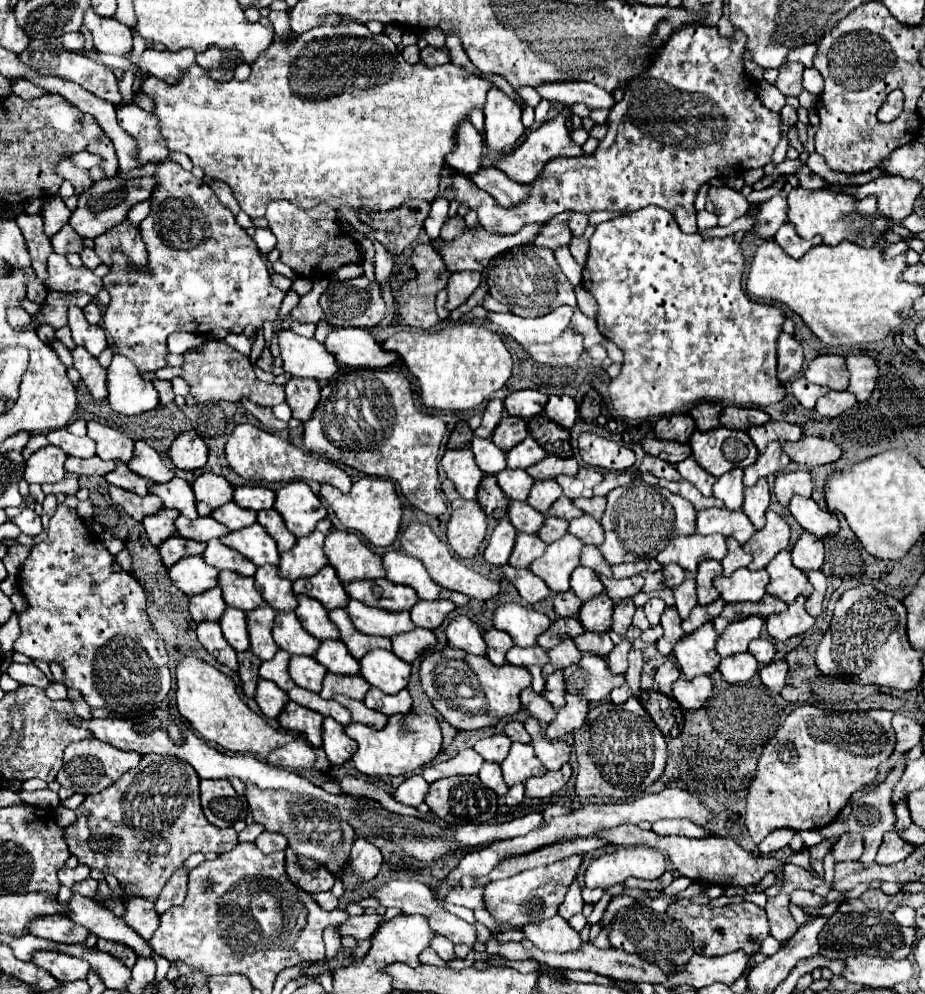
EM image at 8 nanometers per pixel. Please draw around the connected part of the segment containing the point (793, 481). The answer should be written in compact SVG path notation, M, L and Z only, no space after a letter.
M803 469L779 473L777 479L775 479L775 497L783 507L787 507L789 499L793 495L811 497L811 487L809 485L811 485L811 475Z

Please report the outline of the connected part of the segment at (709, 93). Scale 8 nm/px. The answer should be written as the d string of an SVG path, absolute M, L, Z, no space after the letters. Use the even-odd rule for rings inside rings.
M685 25L681 27L677 33L673 33L669 37L669 41L661 47L661 51L655 55L655 59L651 61L649 69L643 71L641 75L637 75L635 79L631 79L627 85L625 85L625 95L621 101L615 103L615 107L611 109L609 113L609 119L607 119L607 135L605 139L599 143L599 147L595 149L593 155L579 155L579 157L559 157L559 159L551 159L551 163L547 163L547 167L543 169L543 179L535 179L531 183L531 195L529 199L525 199L519 207L513 207L513 209L503 209L499 207L499 203L495 203L495 199L491 195L487 195L483 189L475 187L475 183L471 183L469 177L461 175L461 173L455 173L451 177L451 191L453 191L453 197L465 205L467 209L475 211L477 213L477 219L479 219L479 225L485 229L485 231L499 231L499 233L515 233L519 231L521 227L525 225L531 225L531 223L547 223L549 219L553 219L555 215L563 213L563 211L583 211L583 213L589 213L589 211L635 211L635 209L643 209L647 205L657 205L657 207L663 207L667 209L669 213L675 213L675 209L681 205L683 209L687 209L689 213L695 211L693 207L693 201L695 201L695 193L697 189L711 181L713 177L723 177L727 173L743 173L743 171L749 171L749 169L761 169L763 165L771 163L773 159L773 151L775 147L779 145L781 141L781 115L767 109L759 99L757 99L757 83L745 75L745 69L743 69L743 63L741 63L741 55L743 55L743 45L745 45L745 35L735 29L735 37L733 41L729 39L723 39L719 37L717 33L717 27L705 27L705 25Z

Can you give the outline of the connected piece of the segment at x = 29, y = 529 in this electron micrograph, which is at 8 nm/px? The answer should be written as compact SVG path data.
M23 507L23 511L17 515L17 517L13 517L11 519L19 529L21 529L21 533L25 533L25 535L39 535L41 533L41 519L39 519L39 515L33 511L33 509L29 509L29 507Z

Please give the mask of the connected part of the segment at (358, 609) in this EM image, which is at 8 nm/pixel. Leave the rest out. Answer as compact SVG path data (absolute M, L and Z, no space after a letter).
M355 599L349 601L349 605L345 607L345 611L349 613L353 625L367 635L383 635L383 637L391 637L397 633L405 633L411 631L415 627L415 623L409 617L409 611L399 611L399 613L389 613L383 609L375 609L375 607L367 607L365 603L359 603Z

